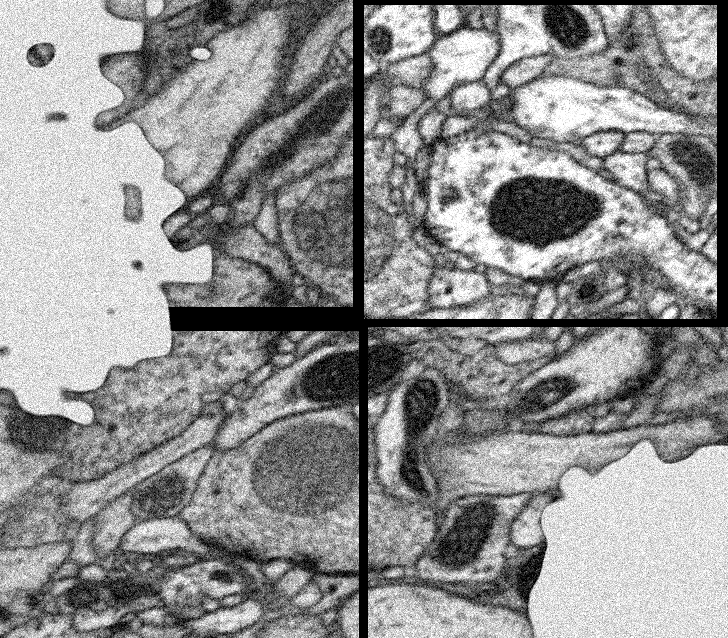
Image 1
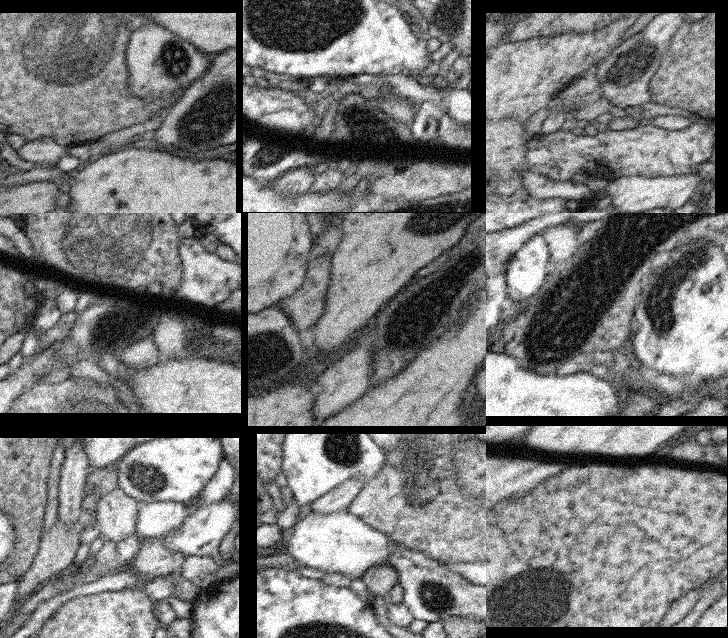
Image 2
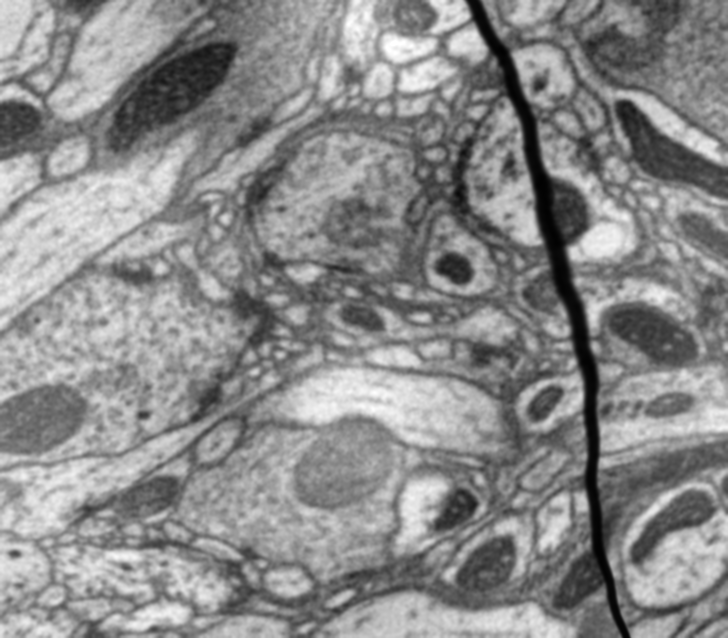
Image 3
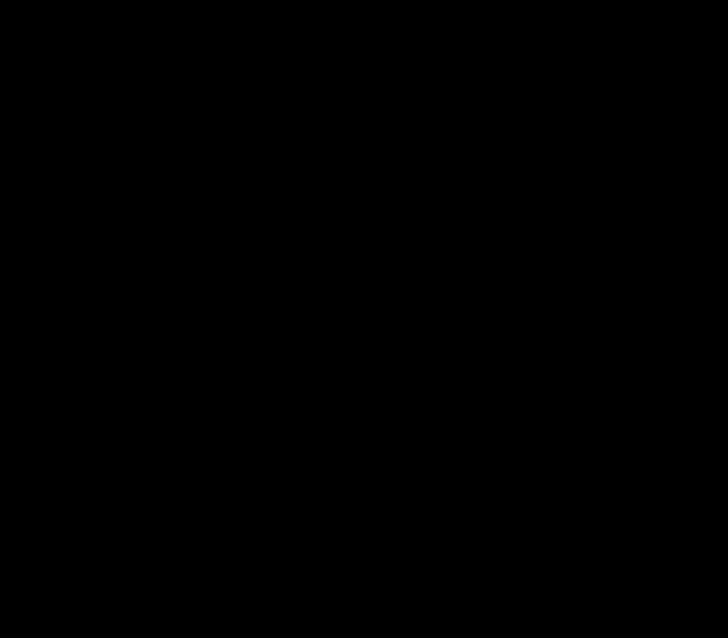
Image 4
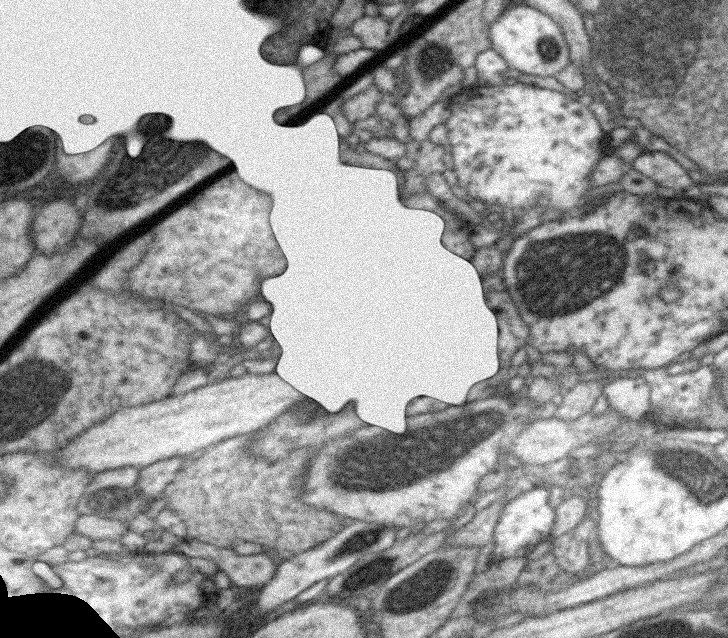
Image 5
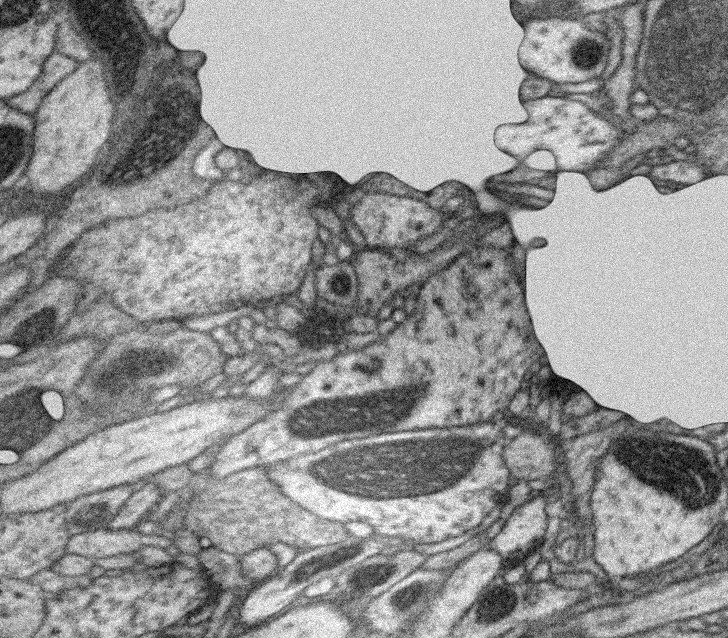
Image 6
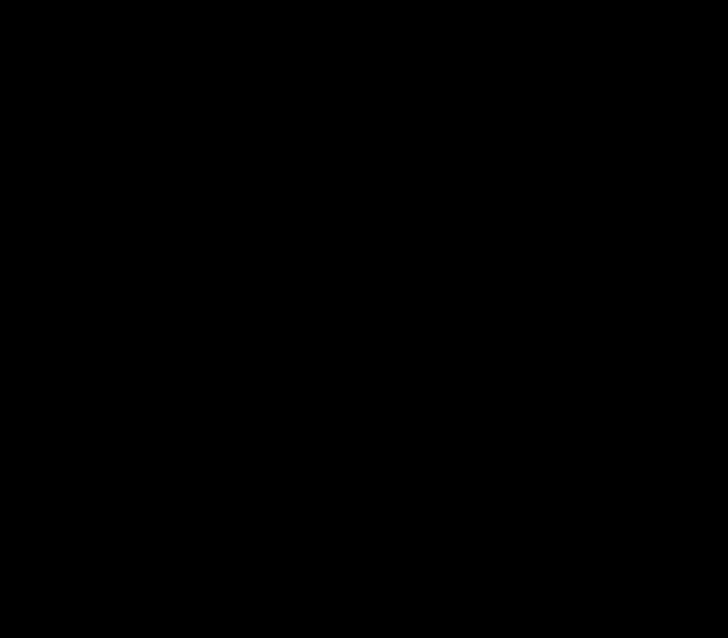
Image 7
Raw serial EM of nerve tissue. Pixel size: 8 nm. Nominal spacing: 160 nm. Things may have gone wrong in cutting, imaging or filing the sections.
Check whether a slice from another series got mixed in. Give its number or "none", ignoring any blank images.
none

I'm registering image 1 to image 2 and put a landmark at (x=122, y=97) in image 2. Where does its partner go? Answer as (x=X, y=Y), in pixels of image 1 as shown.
(x=372, y=530)

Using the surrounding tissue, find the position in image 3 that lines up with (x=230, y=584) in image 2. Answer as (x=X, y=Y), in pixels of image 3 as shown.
(x=499, y=116)

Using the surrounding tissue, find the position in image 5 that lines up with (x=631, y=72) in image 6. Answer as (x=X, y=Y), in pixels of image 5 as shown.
(x=593, y=55)

